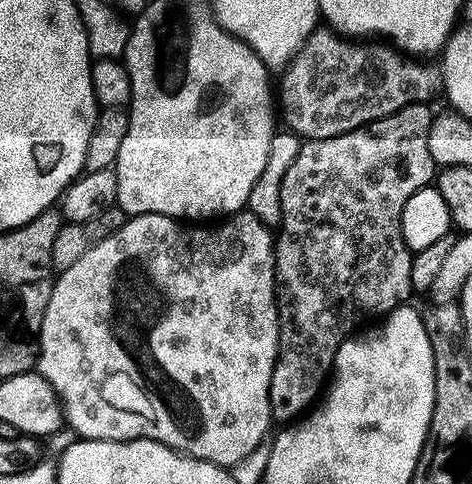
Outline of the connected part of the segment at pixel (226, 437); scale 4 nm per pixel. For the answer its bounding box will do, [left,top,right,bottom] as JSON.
[37,211,279,467]

